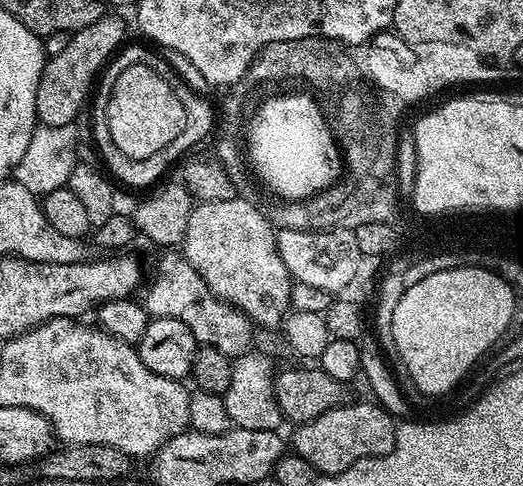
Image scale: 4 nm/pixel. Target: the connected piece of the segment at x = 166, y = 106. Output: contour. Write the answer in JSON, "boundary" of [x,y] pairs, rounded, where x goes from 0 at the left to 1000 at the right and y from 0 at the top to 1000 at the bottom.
{"boundary":[[[260,132],[222,165],[205,208],[205,245],[216,292],[239,321],[277,327],[321,300],[354,265],[352,216],[321,167],[283,134]]]}

